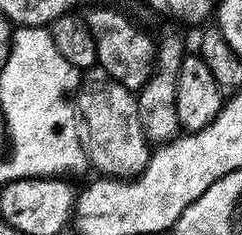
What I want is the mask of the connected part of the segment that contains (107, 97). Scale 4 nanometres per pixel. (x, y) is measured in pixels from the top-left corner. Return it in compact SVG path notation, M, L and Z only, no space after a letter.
M95 66L81 73L76 93L76 115L80 121L82 146L86 150L89 167L98 171L95 173L106 178L122 178L127 174L141 172L146 167L146 163L150 161L152 144L147 140L141 128L140 116L137 113L137 100L137 95L128 91L124 86L120 86L120 82L116 82L116 78L108 74L108 70Z

